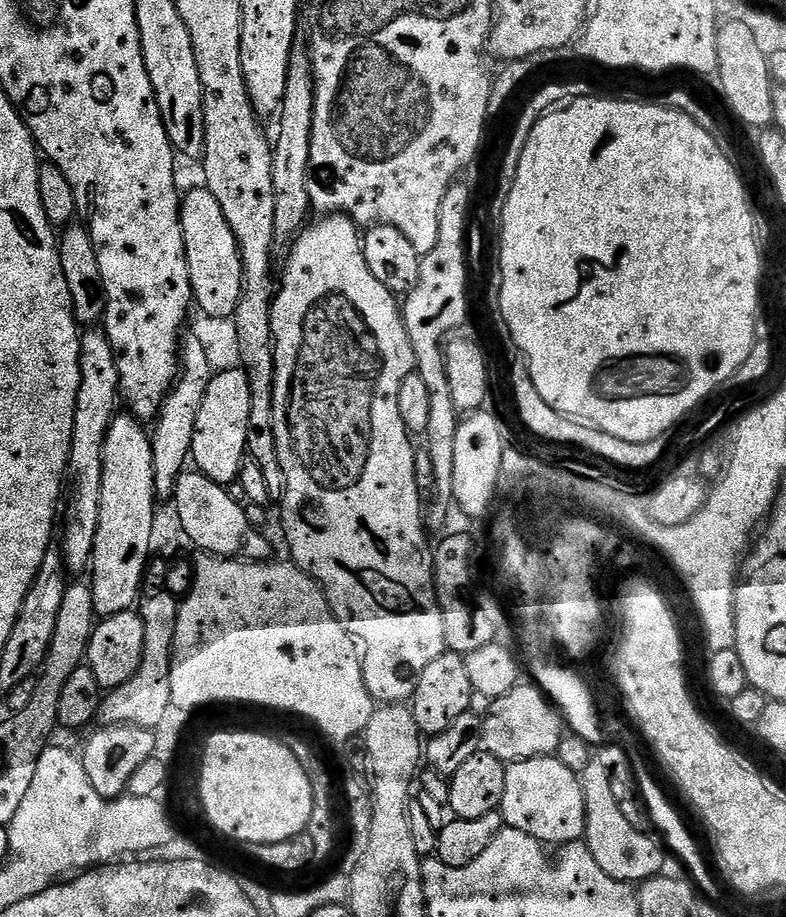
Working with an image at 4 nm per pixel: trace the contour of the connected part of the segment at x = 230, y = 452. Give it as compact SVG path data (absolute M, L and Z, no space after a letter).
M243 367L217 371L206 386L206 398L202 398L202 410L198 410L198 422L194 422L191 463L215 484L232 486L240 479L240 471L248 451L248 419L250 418L250 384Z

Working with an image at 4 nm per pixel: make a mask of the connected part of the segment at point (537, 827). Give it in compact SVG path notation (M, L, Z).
M555 755L518 760L504 769L506 790L502 790L502 802L498 809L507 827L530 834L545 846L563 846L584 839L586 810L582 798L580 777L566 770Z

